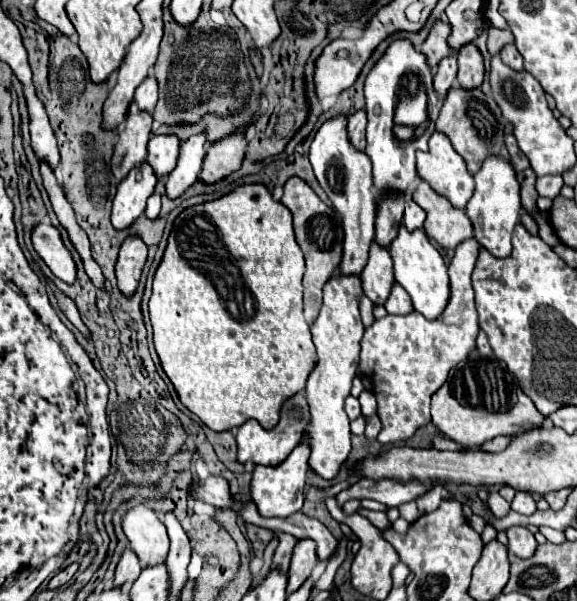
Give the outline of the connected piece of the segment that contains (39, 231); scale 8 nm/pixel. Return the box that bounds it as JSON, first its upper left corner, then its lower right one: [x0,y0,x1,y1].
[32,224,76,284]

